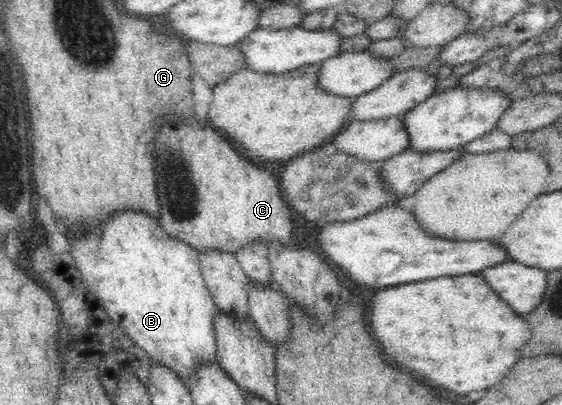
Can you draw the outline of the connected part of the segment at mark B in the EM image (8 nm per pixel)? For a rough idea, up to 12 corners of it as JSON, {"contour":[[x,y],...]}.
{"contour":[[132,210],[67,237],[114,325],[187,385],[218,364],[192,246]]}

